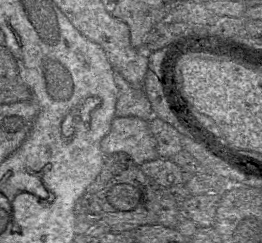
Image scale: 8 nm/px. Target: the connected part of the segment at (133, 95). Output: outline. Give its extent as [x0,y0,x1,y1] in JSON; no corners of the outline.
[115,72,153,120]

